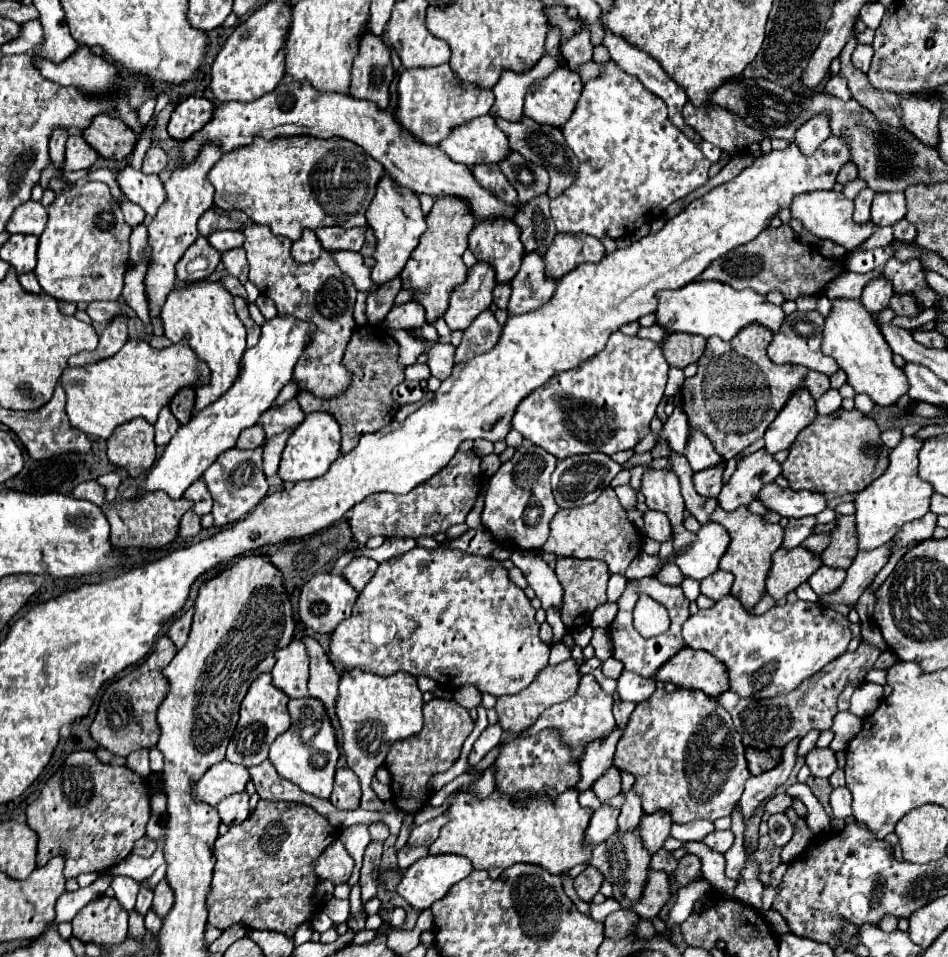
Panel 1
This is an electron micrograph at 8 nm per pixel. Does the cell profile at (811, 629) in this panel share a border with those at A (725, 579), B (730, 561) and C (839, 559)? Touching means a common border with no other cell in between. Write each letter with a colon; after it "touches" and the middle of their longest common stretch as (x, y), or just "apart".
A: touches (722, 596)
B: touches (741, 603)
C: apart

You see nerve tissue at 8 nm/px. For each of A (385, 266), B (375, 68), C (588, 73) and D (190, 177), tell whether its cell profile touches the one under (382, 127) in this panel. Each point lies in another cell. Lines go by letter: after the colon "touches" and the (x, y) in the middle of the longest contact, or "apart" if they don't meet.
A: touches (400, 185)
B: touches (368, 100)
C: apart
D: touches (200, 152)

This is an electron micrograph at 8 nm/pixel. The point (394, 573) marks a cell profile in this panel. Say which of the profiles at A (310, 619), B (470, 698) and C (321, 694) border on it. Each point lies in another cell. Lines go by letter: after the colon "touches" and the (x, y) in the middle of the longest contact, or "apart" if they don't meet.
A: touches (348, 616)
B: touches (472, 685)
C: touches (331, 664)

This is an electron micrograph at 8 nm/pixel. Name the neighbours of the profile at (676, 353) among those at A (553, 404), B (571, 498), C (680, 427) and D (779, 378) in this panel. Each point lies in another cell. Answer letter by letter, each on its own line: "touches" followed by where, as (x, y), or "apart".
A: touches (663, 355)
B: apart
C: apart
D: touches (703, 351)

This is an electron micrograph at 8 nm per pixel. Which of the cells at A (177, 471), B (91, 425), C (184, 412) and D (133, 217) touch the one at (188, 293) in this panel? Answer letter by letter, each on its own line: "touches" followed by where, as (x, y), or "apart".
A: touches (228, 388)
B: touches (199, 358)
C: touches (194, 399)
D: apart

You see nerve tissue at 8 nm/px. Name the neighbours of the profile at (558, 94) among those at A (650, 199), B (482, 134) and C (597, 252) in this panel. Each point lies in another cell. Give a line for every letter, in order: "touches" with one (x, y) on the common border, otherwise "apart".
A: touches (575, 106)
B: apart
C: apart

